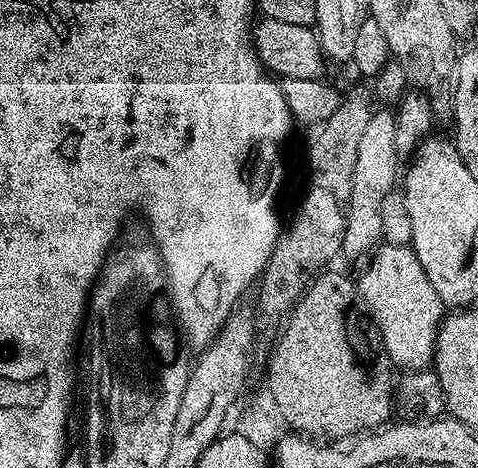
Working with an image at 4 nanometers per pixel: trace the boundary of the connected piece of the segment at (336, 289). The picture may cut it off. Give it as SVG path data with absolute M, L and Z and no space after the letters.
M335 269L324 271L299 298L285 326L287 328L267 363L266 390L277 397L283 422L292 432L304 437L336 435L343 439L346 435L358 436L368 429L382 428L390 420L387 418L392 418L393 364L383 350L379 333L375 330L352 280L350 283L345 276L338 275Z

